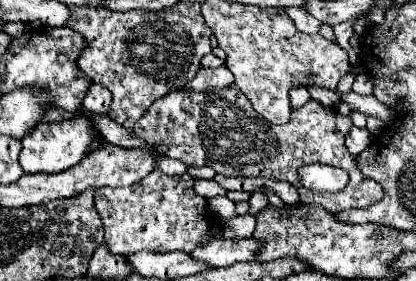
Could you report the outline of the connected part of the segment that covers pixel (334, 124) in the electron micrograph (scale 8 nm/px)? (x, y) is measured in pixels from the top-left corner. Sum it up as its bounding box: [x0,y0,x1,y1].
[133,86,383,212]

